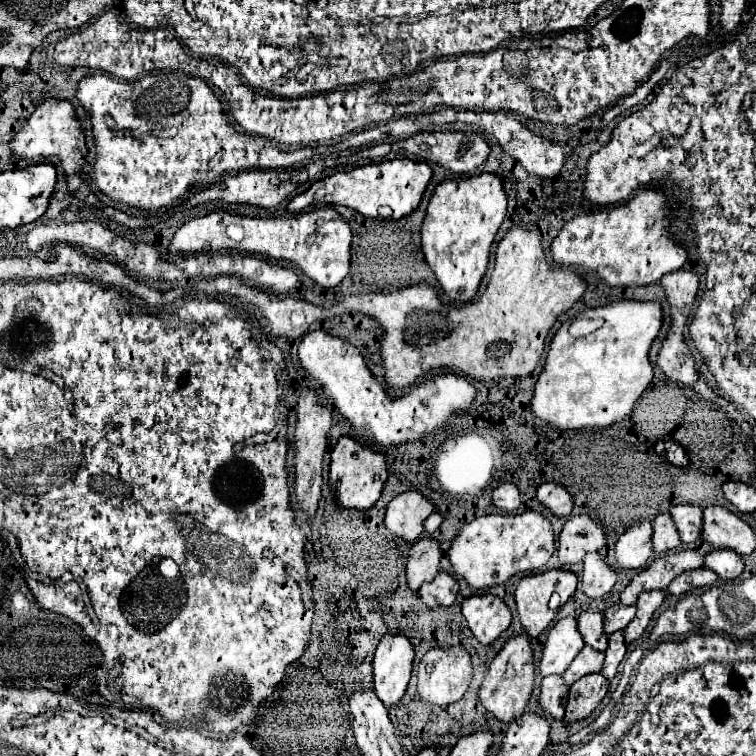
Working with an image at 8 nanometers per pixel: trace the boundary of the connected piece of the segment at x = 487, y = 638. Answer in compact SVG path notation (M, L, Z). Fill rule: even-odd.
M473 595L463 599L461 613L483 645L493 643L511 625L511 611L495 595Z

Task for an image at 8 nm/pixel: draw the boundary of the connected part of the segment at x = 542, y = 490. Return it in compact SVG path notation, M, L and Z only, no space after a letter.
M551 481L551 483L543 483L537 489L537 501L547 507L555 517L567 517L571 515L573 509L573 499L571 495L565 491L563 485Z

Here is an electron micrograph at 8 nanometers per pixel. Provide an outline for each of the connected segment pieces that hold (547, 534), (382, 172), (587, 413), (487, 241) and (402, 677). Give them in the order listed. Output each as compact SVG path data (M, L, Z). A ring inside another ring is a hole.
M533 511L521 515L483 515L463 525L451 541L447 557L453 571L479 591L491 585L501 585L521 571L541 569L555 551L555 535L551 523Z
M393 159L393 161L371 163L365 167L357 167L349 173L335 173L323 181L313 183L307 191L295 195L289 201L287 211L299 213L299 211L305 211L307 207L317 207L317 205L323 205L323 207L345 205L345 207L355 209L363 217L377 219L377 209L381 205L387 205L392 209L390 219L397 221L405 215L409 215L413 209L417 209L429 179L431 179L431 169L427 163L417 163L411 159Z
M615 301L601 307L601 317L603 327L585 337L575 339L561 327L551 339L543 371L537 377L531 409L535 417L561 431L609 427L621 421L653 379L649 347L661 327L661 305L653 301Z
M493 173L439 183L421 225L421 249L441 289L453 301L471 301L485 275L491 243L505 219L507 195Z
M385 635L373 657L373 689L389 709L405 693L411 677L413 645L403 635Z

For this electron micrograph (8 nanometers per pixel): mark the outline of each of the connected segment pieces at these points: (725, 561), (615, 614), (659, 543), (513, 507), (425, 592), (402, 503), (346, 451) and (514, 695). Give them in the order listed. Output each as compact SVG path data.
M717 549L705 555L703 567L715 571L719 579L735 579L743 571L743 559L731 549Z
M617 603L605 611L605 635L611 635L615 631L621 631L629 625L629 621L635 617L635 607L627 607L623 603Z
M669 513L657 515L653 519L653 525L655 525L655 531L651 535L651 543L653 543L653 551L655 553L665 553L665 551L671 551L671 549L681 545L679 533L677 533Z
M503 483L493 491L493 503L503 509L503 511L517 511L521 505L521 497L519 497L519 489L513 483Z
M445 571L437 573L437 577L429 583L423 583L421 589L417 591L419 599L423 599L423 603L427 607L449 607L455 603L457 593L459 593L459 583Z
M417 491L393 497L385 509L385 529L405 541L417 541L423 533L423 521L433 513L433 505Z
M341 437L331 451L331 465L329 465L329 477L339 481L339 503L341 507L351 507L359 511L367 511L375 505L375 501L381 495L381 489L387 481L387 469L385 469L385 457L379 453L373 453L371 449L359 445L351 437Z
M515 635L501 647L497 657L491 661L489 671L479 687L479 703L487 709L487 713L503 723L515 721L523 715L523 709L533 691L533 679L533 651L529 639L527 635Z

